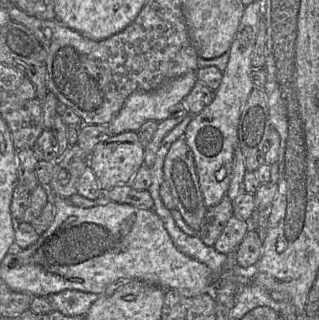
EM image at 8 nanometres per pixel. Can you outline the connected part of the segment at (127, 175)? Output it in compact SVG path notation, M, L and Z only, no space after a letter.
M138 131L113 134L99 142L89 158L103 190L130 183L144 164L145 146Z

